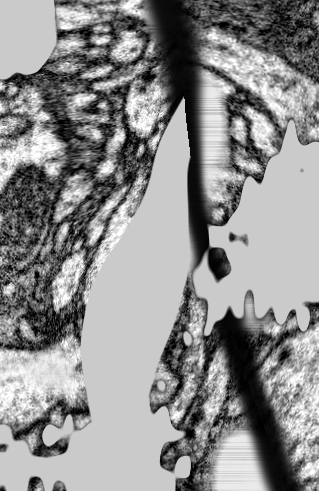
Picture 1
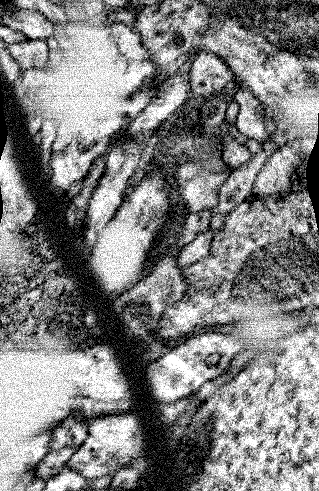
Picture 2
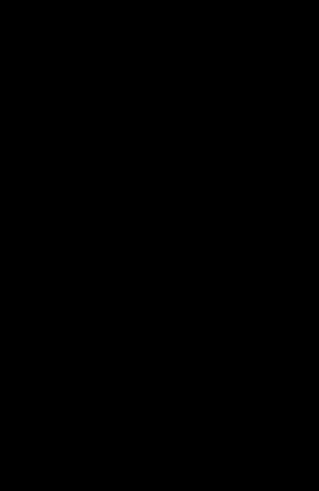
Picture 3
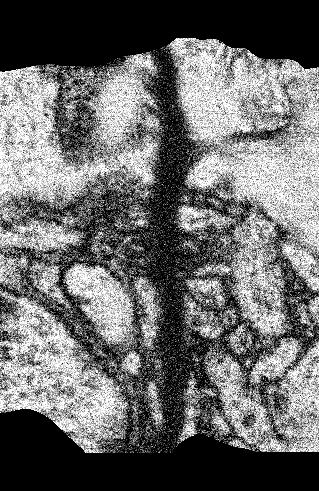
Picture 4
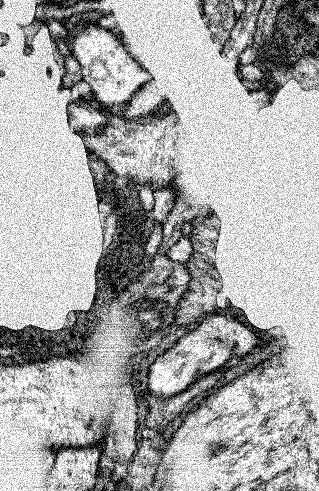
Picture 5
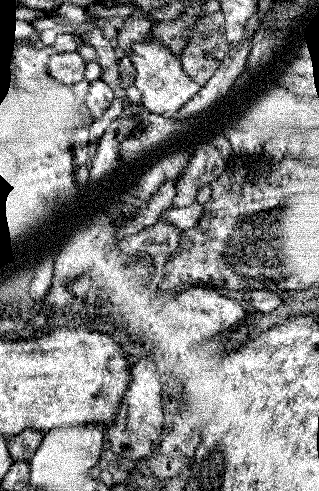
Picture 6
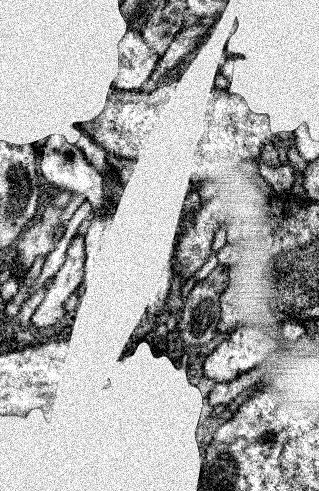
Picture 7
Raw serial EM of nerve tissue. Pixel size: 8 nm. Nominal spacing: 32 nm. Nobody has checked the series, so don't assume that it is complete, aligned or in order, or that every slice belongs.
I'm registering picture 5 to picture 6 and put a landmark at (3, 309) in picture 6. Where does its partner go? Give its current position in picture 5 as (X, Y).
(3, 336)

